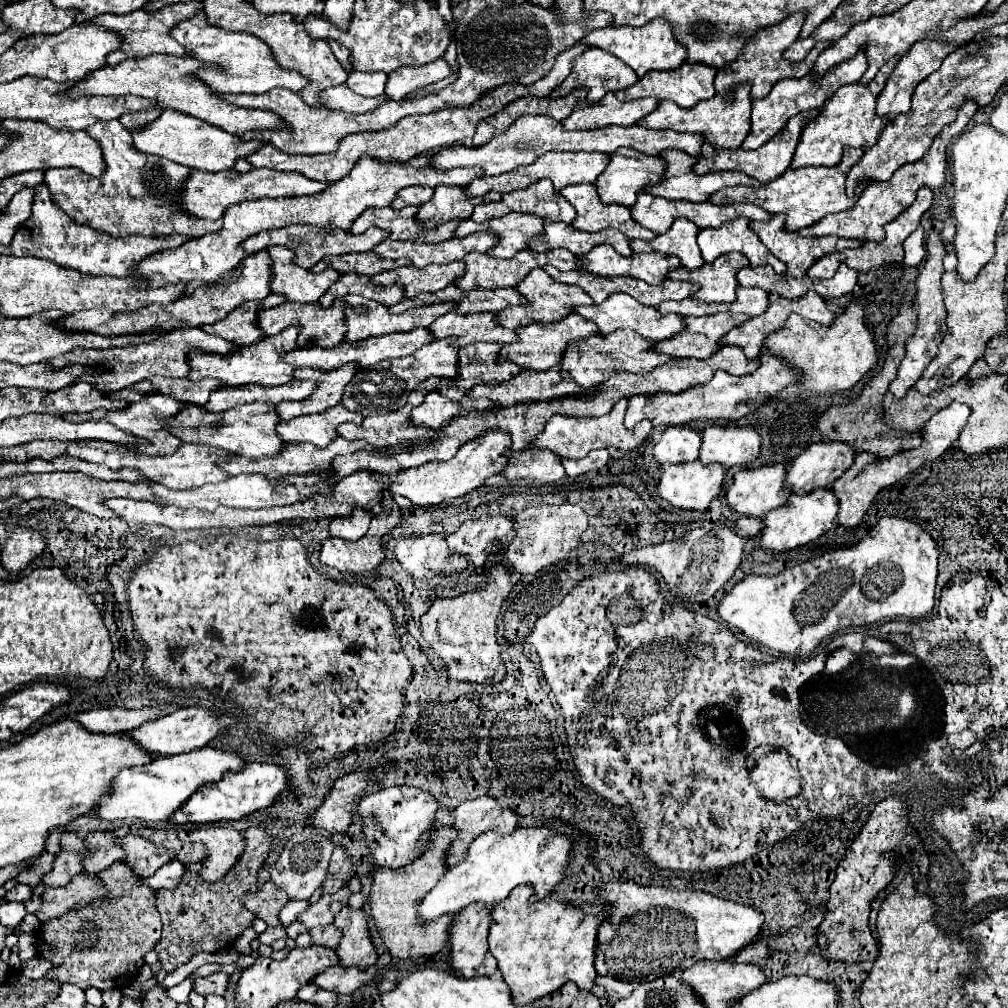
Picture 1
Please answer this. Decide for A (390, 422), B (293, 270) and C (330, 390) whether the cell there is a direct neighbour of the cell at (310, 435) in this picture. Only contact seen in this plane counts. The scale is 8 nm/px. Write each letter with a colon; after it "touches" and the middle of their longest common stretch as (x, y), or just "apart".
A: touches (349, 422)
B: apart
C: touches (311, 413)

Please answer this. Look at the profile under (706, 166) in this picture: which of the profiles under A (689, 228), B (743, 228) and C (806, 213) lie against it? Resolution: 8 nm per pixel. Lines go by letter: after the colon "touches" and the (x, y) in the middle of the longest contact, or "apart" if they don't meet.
A: apart
B: apart
C: touches (777, 177)

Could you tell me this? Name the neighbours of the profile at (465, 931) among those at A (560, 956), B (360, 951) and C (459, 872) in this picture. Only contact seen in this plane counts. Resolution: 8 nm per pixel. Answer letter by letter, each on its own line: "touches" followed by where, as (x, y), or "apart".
A: touches (488, 940)
B: apart
C: touches (473, 903)

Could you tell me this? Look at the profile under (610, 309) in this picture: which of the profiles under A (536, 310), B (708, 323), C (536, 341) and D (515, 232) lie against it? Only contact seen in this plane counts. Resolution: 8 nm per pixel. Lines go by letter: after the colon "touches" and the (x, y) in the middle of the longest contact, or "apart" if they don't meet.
A: touches (584, 305)
B: touches (676, 334)
C: touches (589, 320)
D: apart

